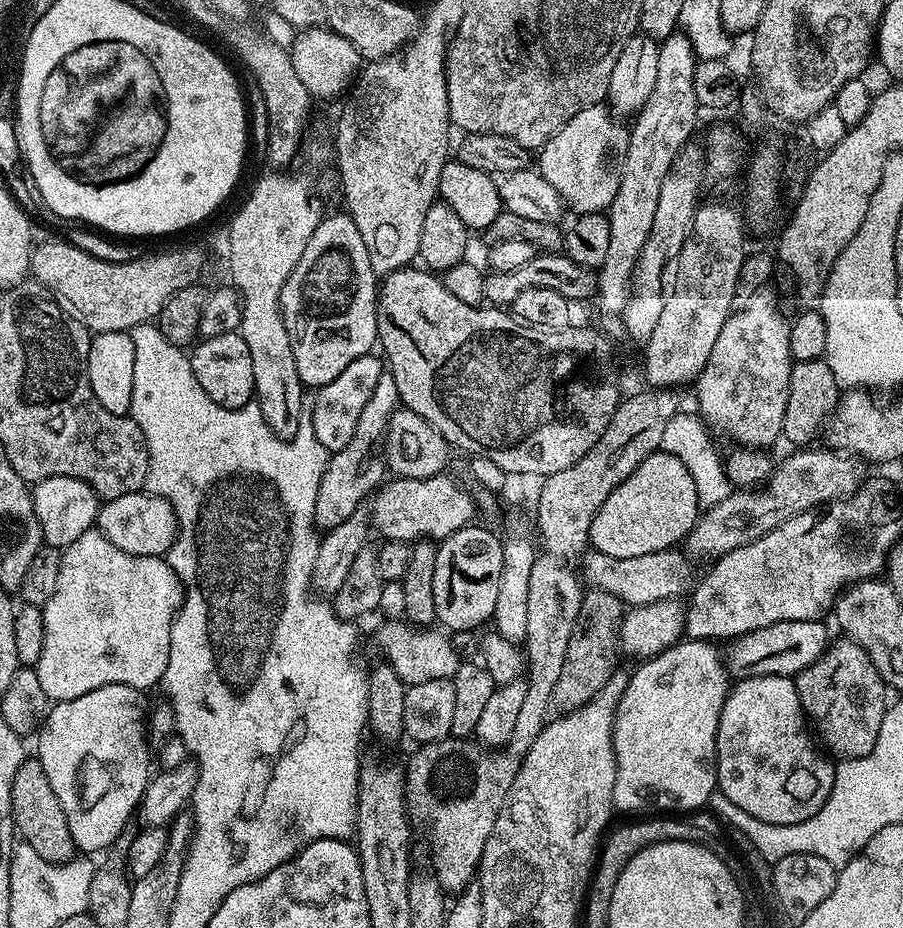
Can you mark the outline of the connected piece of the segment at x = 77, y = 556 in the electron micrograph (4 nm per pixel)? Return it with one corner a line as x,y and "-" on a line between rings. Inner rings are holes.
98,530
83,532
78,538
74,538
68,547
60,552
60,565
58,566
58,582
56,590
50,594
50,598
43,604
44,613
44,645
42,654
35,664
38,674
38,682
42,682
42,690
47,694
49,701
73,700
82,698
82,694
90,694
90,690
110,686
111,684
125,684
131,688
147,690
163,681
166,674
166,662
170,658
170,630
172,620
176,617
176,611
180,608
182,599
182,585
176,571
168,565
167,559
158,556
135,556
126,554
126,550
118,550
114,542
110,542

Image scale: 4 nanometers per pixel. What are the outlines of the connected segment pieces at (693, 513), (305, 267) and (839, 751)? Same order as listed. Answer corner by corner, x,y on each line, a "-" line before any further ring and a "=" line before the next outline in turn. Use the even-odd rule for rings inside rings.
657,450
647,456
642,463
612,491
610,498
602,502
598,514
594,514
594,522
588,535
591,547
602,554
610,554
610,558
638,558
638,554
654,554
666,552
677,547
676,544
685,539
691,532
702,509
698,502
698,490
694,490
694,478
690,478
690,470
674,458
674,454
=
347,214
325,215
306,242
306,250
302,250
302,258
286,278
280,295
286,334
290,334
294,362
304,385
319,390
334,382
354,358
367,356
377,347
377,299
378,277
370,266
370,254
366,254
366,242
362,242
358,226
=
847,638
839,639
833,639
827,650
813,664
806,666
806,670
796,673
794,679
805,717
815,731
816,728
820,731
825,744
823,747
833,757
853,760
870,754
870,750
874,750
874,742
878,742
878,730
882,730
882,718
886,711
886,699
884,700
886,685
878,670
874,670
874,662
870,662
870,654
866,654
866,650
862,650
860,644
855,644
853,640

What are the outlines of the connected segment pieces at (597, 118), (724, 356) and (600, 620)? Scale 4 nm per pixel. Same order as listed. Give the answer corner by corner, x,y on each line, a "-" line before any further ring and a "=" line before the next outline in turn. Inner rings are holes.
604,104
586,106
586,110
578,110
578,114
539,149
538,171
558,190
573,213
604,212
612,207
624,169
630,131
629,125
620,120
623,119
617,118
611,107
=
761,294
755,296
750,302
750,306
745,308
738,308
729,316
726,326
722,326
722,330
718,333
718,342
714,342
714,350
710,350
710,358
706,362
706,366
700,372
700,377
694,382
694,389
696,388
696,404
698,415
701,420
708,426
709,429
725,428
730,435
737,441
737,445
745,448
758,448
761,450
771,449
771,444
781,439
784,430
784,418
786,416
786,398
790,394
790,370
794,363
792,355
790,354
790,330
788,325
790,323
789,317
784,317
780,313
780,308
776,305
776,300
769,294
=
585,591
574,634
570,634
570,646
566,646
562,674
554,686
552,707
557,713
573,712
586,706
586,702
590,702
590,698
594,698
594,694
598,694
598,690
602,690
602,686
610,682
613,672
618,668
618,633
620,624
624,621
625,611
625,604
614,594

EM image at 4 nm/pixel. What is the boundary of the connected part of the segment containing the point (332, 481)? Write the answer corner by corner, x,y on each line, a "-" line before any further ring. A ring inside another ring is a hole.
385,370
374,386
374,394
370,394
370,399
358,418
358,426
354,426
354,438
350,438
350,442
346,442
342,450
333,452
328,457
328,469
322,478
320,493
316,499
316,523
321,529
331,530
342,526
346,518
361,511
363,504
360,503
364,499
367,501
381,487
385,479
384,472
386,473
384,437
388,435
390,418
399,407
401,402
398,385
391,372

